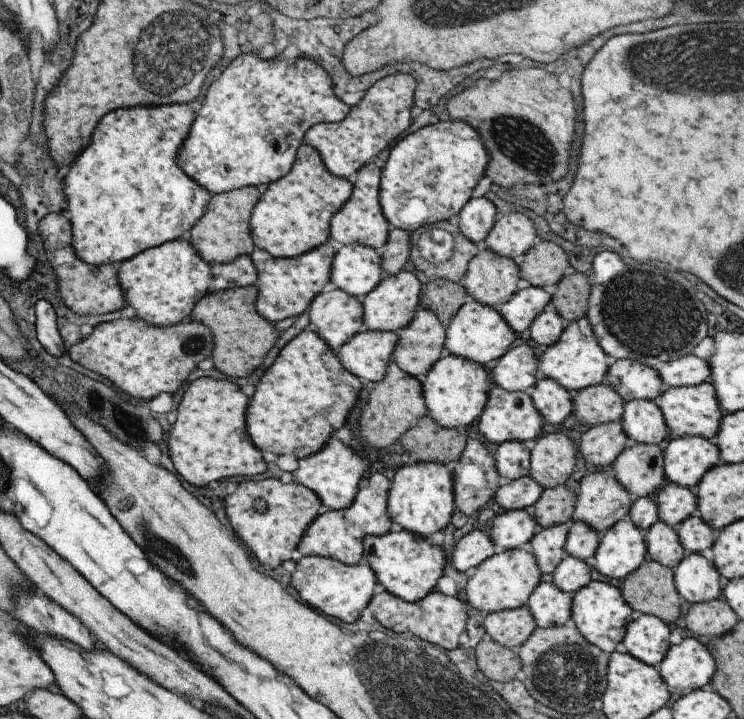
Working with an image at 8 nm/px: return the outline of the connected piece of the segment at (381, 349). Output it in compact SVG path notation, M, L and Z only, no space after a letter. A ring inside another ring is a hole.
M394 331L361 332L336 351L338 360L362 382L378 382L386 376L398 337Z

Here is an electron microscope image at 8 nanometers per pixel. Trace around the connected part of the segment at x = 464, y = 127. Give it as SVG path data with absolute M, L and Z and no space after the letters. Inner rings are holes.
M454 119L440 120L400 138L392 148L380 175L380 208L386 220L396 228L420 232L429 224L449 220L460 214L490 164L488 152L484 150L480 140L480 134L470 124Z

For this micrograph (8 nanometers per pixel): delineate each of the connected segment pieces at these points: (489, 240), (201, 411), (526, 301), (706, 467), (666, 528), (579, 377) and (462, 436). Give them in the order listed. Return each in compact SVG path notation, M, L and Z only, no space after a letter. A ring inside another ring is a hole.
M509 212L498 217L481 247L512 258L519 264L522 256L539 241L537 229L538 226L526 214Z
M200 377L183 388L166 446L176 472L194 486L222 484L230 476L254 476L268 468L262 452L246 432L249 398L242 388L226 379Z
M530 286L516 291L510 300L498 305L496 310L515 334L518 334L530 328L536 316L550 307L551 300L552 296L543 287Z
M685 436L663 444L664 472L669 482L695 489L702 477L721 461L714 440Z
M658 519L650 530L645 531L644 540L648 548L648 558L651 560L673 570L684 560L686 550L678 540L678 532L666 522Z
M584 317L565 328L560 340L544 350L539 357L538 371L541 376L549 377L562 384L562 388L575 393L589 386L602 384L610 363L610 357L596 340L590 320Z
M426 414L401 436L401 446L408 454L414 454L416 462L451 466L462 456L468 439L465 427L438 426L432 416Z

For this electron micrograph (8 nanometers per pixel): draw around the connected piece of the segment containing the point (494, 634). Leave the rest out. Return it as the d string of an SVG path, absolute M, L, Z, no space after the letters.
M527 605L489 613L483 624L492 640L513 650L528 640L537 627Z

